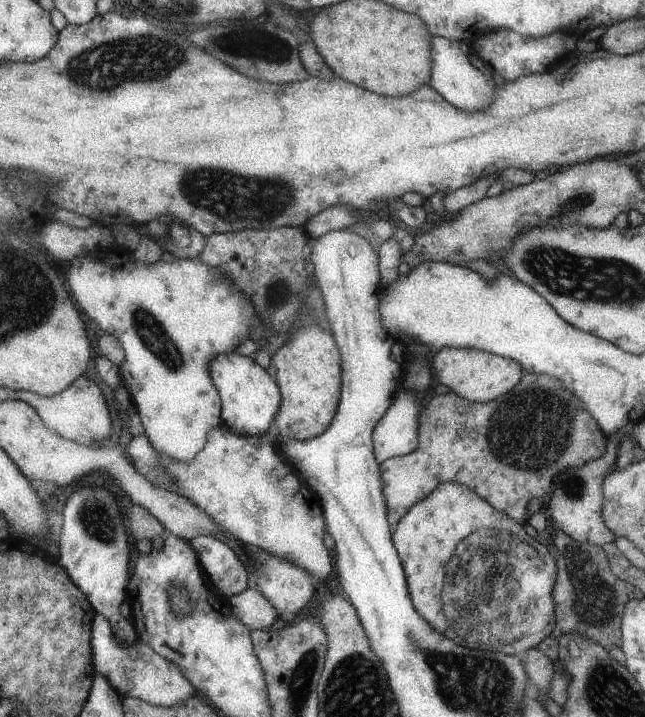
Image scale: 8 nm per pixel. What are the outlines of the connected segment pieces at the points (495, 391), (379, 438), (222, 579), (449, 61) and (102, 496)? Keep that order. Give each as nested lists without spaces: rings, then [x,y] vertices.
[[[439,348],[432,357],[432,365],[432,375],[437,378],[439,384],[447,386],[451,392],[469,402],[489,402],[511,391],[524,374],[524,369],[517,364],[517,361],[475,348]]]
[[[402,388],[372,431],[372,451],[378,463],[417,448],[417,416],[419,400],[415,400],[413,392]]]
[[[199,535],[189,542],[200,560],[207,580],[218,592],[229,597],[251,587],[248,570],[224,541],[217,540],[214,536]]]
[[[433,36],[433,76],[429,76],[429,86],[437,88],[449,104],[457,104],[461,110],[475,110],[475,108],[485,108],[493,100],[493,92],[496,85],[489,77],[489,71],[477,62],[476,56],[471,47],[462,40],[451,42],[445,38]]]
[[[81,486],[73,490],[73,494],[67,498],[65,508],[61,512],[63,520],[61,520],[61,532],[58,541],[59,564],[68,573],[73,584],[87,597],[96,614],[101,614],[109,621],[113,636],[118,638],[121,644],[133,644],[133,640],[137,638],[135,630],[133,630],[131,622],[127,622],[119,614],[119,604],[125,600],[125,584],[128,584],[128,582],[127,544],[125,544],[125,532],[123,532],[123,526],[121,526],[117,504],[121,504],[121,502],[119,500],[115,502],[109,492],[105,492],[97,486]]]

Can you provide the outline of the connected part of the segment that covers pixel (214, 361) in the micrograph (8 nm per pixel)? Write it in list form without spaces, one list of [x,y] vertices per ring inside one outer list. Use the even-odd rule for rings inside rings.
[[[235,350],[217,354],[209,360],[209,376],[217,392],[220,392],[220,418],[223,426],[240,435],[255,436],[267,430],[280,408],[280,389],[265,374],[265,370],[259,368],[252,355],[243,356]]]

